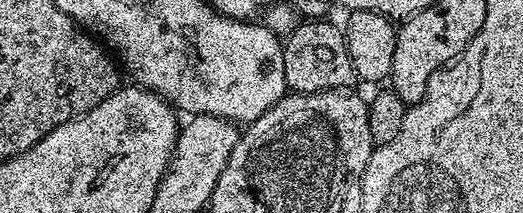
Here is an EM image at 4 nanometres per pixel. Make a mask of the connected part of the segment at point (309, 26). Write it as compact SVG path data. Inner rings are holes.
M303 21L283 43L285 81L292 92L315 94L335 88L350 88L357 76L347 48L347 36L328 21Z

